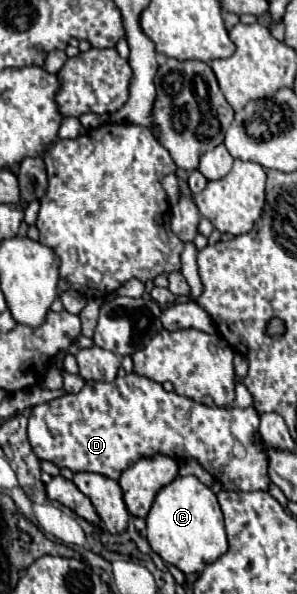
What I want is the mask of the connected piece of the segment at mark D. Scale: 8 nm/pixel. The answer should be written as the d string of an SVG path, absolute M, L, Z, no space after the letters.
M135 372L125 378L115 378L113 382L85 382L83 390L77 394L63 394L55 400L37 404L29 414L27 428L29 444L39 460L49 460L57 468L69 468L77 472L95 472L113 480L119 480L121 472L133 466L137 460L163 454L175 460L197 460L223 490L249 492L249 490L269 490L271 480L267 474L269 458L259 440L259 414L255 408L217 408L199 404L177 392L165 392L159 382L153 382Z

